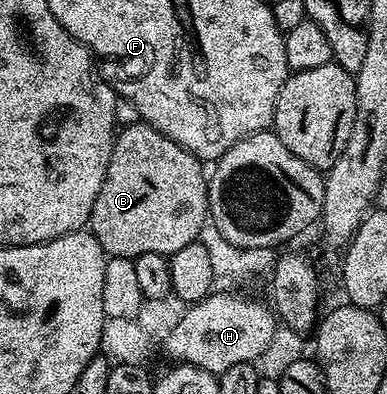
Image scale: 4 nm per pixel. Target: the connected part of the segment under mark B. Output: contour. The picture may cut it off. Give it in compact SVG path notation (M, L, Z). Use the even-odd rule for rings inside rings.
M126 124L116 133L113 141L113 149L111 150L111 158L107 162L107 174L103 178L103 186L99 186L99 198L95 198L95 206L89 215L88 227L91 229L93 236L99 242L99 246L105 251L106 257L122 256L128 260L133 260L139 254L163 254L170 257L173 253L183 250L183 246L194 243L198 239L197 236L201 232L201 227L207 224L210 219L209 215L209 182L207 172L203 169L202 161L196 156L192 156L183 146L179 146L175 142L171 142L171 138L167 138L159 130L152 128L150 124Z

